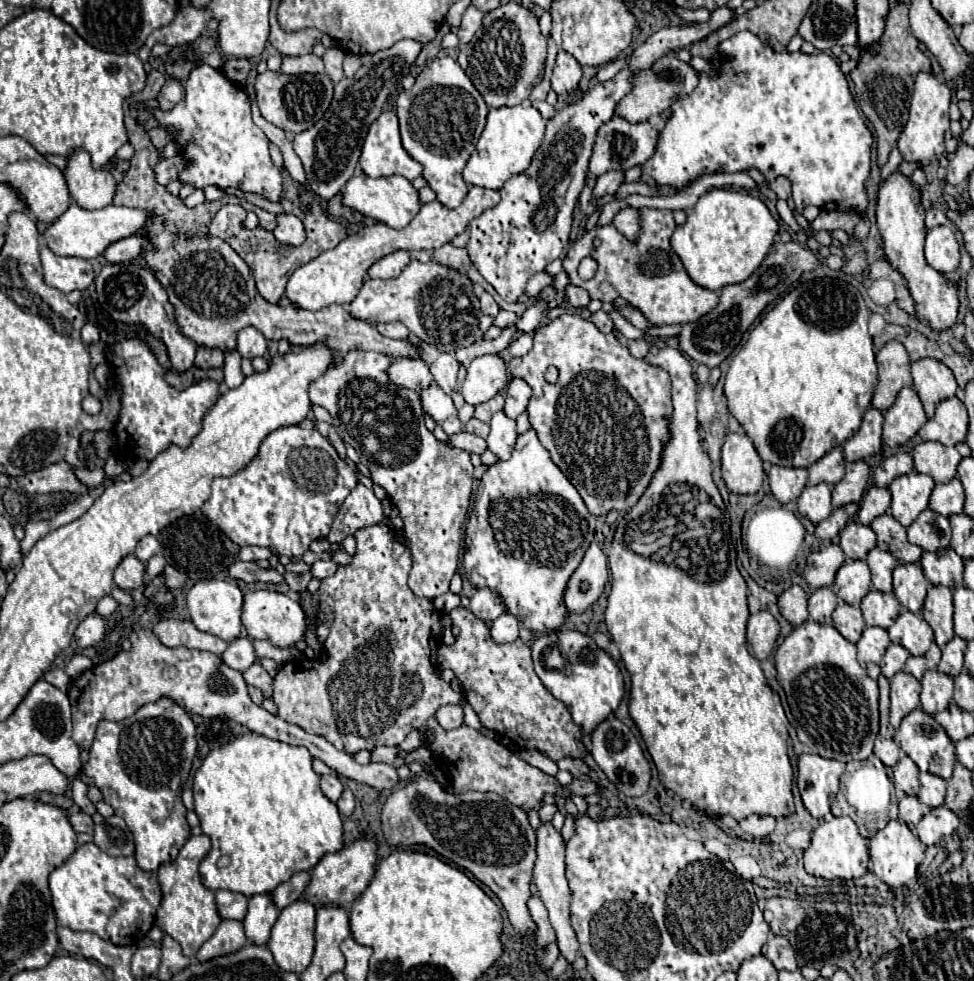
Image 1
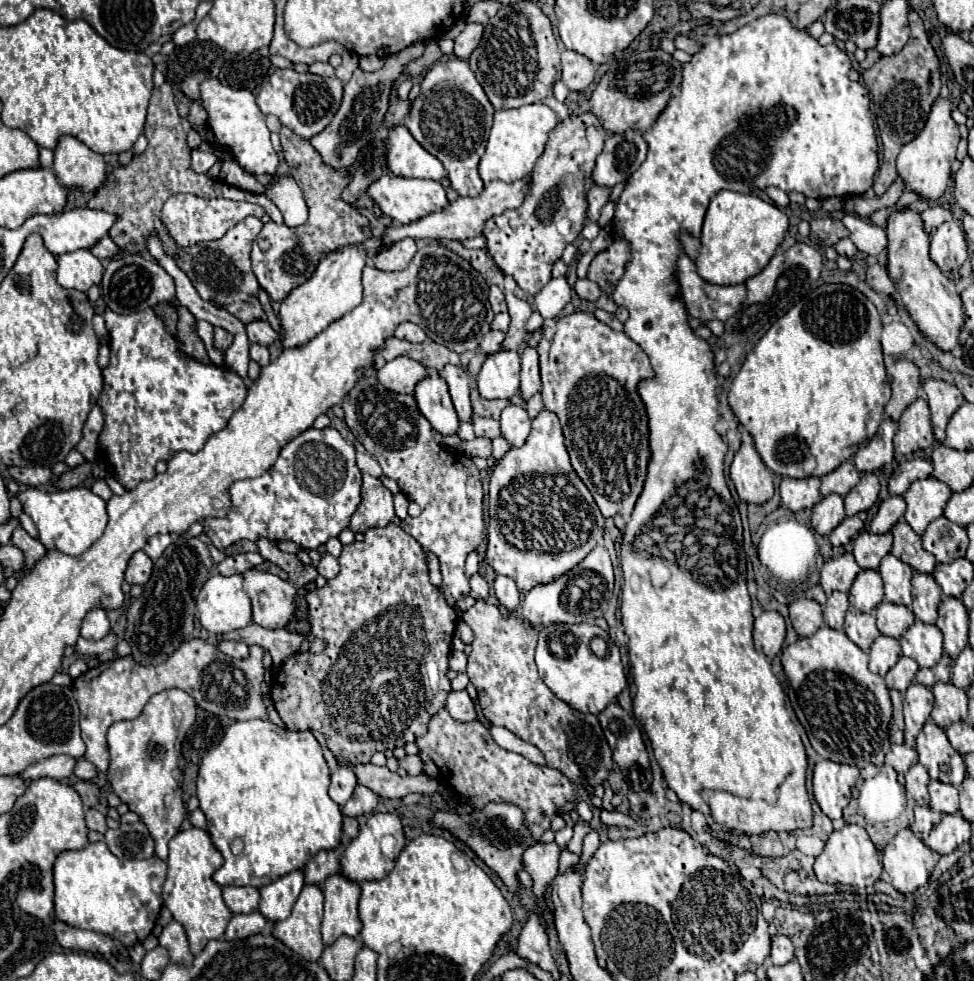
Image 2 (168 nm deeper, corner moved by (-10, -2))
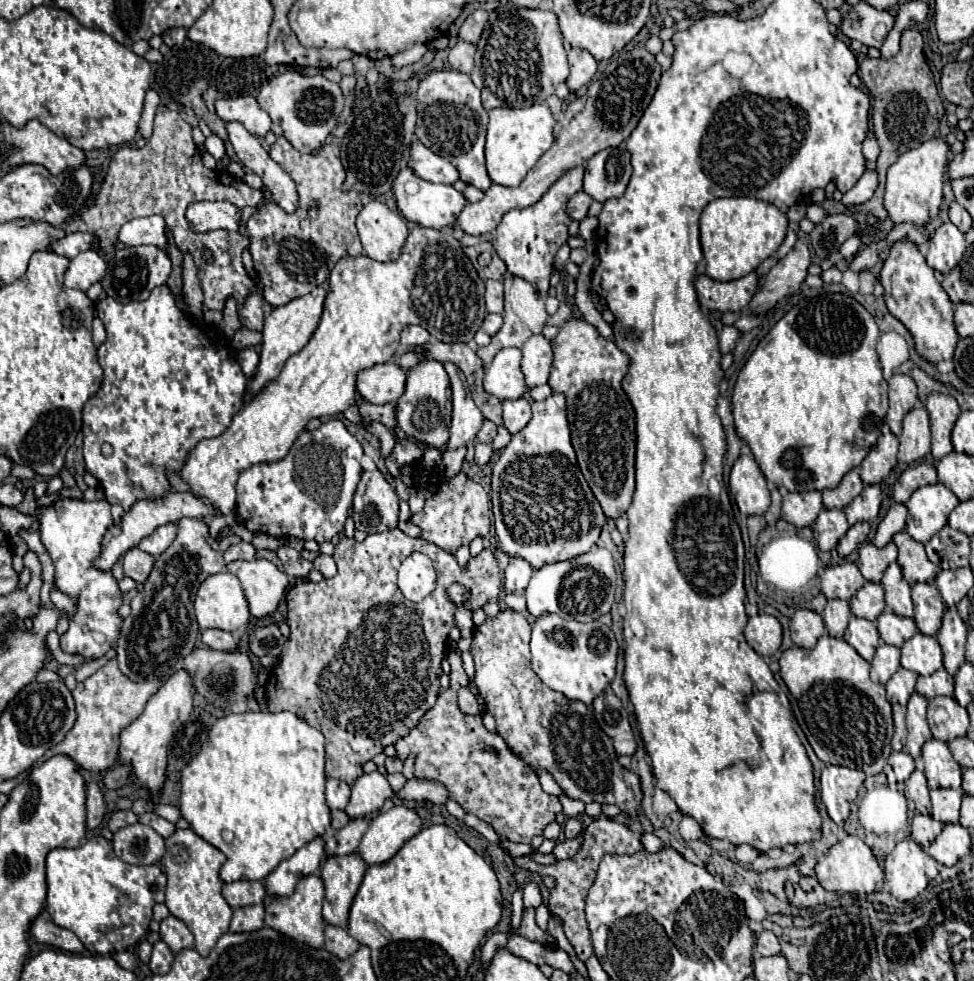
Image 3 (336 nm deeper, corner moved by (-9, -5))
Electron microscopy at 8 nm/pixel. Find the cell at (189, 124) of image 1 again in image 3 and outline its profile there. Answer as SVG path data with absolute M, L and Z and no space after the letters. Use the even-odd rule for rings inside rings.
M250 95L236 99L216 99L216 113L224 123L242 123L254 137L264 137L272 125L266 111L262 111L256 99Z

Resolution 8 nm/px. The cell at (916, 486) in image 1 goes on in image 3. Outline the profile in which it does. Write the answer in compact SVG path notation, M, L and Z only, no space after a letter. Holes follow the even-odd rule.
M942 483L918 487L906 503L910 513L906 521L906 531L916 541L928 543L930 537L946 525L950 511L958 503L958 497Z

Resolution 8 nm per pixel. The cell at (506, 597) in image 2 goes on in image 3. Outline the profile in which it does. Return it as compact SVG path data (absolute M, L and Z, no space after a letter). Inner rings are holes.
M512 559L510 565L504 571L504 591L514 593L514 591L524 591L528 581L532 577L532 569L528 563L522 563L522 559Z

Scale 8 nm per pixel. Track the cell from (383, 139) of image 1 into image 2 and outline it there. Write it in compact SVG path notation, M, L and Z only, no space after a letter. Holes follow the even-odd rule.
M395 126L385 138L387 164L395 176L443 180L447 170L441 160L429 154L405 126Z

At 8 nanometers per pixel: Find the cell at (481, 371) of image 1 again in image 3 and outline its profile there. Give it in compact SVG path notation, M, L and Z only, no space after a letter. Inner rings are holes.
M500 349L492 363L486 367L484 391L498 397L500 401L520 399L524 391L528 391L520 371L520 357L520 349Z

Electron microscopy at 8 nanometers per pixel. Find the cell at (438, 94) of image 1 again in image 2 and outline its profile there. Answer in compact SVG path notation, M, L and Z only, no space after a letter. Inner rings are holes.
M451 58L431 66L421 82L421 94L405 118L405 126L413 138L445 164L451 186L459 192L459 196L479 196L483 190L477 166L487 146L493 112L495 110L481 84L475 80L469 64L465 60Z

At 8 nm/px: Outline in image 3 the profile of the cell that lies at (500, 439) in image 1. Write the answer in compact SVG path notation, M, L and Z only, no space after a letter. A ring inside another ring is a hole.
M516 399L516 401L504 401L504 427L508 429L510 435L516 435L522 431L528 421L530 421L530 403L526 399Z

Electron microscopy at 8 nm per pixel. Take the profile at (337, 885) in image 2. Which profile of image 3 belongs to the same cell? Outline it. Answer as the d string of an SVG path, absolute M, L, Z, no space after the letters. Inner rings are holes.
M358 853L344 857L328 857L320 867L320 877L324 881L324 923L346 929L348 915L366 873L366 863Z

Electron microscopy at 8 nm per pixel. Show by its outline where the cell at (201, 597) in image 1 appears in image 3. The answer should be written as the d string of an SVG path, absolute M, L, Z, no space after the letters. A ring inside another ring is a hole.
M228 571L210 575L200 585L194 599L194 609L200 629L222 629L232 633L250 621L248 601L240 581Z

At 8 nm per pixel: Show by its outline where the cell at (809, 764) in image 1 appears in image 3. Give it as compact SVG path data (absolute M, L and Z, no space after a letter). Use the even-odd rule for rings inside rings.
M824 765L820 777L820 797L830 819L840 827L856 799L858 787L864 783L864 773L858 769Z

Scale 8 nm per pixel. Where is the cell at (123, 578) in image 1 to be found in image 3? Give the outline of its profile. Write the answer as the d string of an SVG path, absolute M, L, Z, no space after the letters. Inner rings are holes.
M138 547L130 549L124 555L124 575L134 579L136 583L144 583L148 579L152 565L154 565L154 557L140 551Z

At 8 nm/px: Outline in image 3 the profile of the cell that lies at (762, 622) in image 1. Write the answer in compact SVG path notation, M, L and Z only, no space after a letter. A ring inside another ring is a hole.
M772 615L750 617L744 629L748 645L762 657L772 657L782 643L782 625Z

